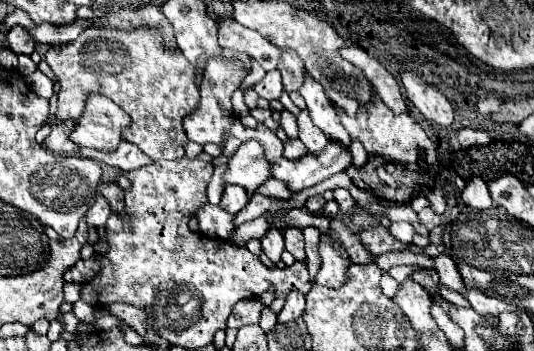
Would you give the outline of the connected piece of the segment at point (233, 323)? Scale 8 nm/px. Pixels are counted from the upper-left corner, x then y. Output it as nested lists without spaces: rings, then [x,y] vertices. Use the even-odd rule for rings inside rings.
[[[254,297],[250,299],[242,299],[232,307],[232,313],[228,317],[228,327],[230,329],[240,329],[246,323],[258,323],[260,319],[260,311],[262,311],[262,303]]]

